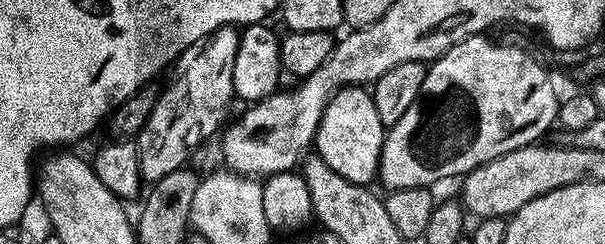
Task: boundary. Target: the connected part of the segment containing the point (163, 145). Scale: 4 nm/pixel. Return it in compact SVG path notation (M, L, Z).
M224 25L210 35L198 39L198 43L186 47L186 51L182 51L182 55L176 58L176 74L173 75L172 82L163 86L154 111L150 111L150 119L146 119L146 127L142 127L134 141L140 156L140 175L145 182L158 182L170 175L170 171L185 168L187 161L184 160L191 155L192 149L198 148L207 137L214 136L216 132L217 136L221 132L225 124L224 116L227 115L232 101L234 102L234 55L238 55L240 35L239 28Z

